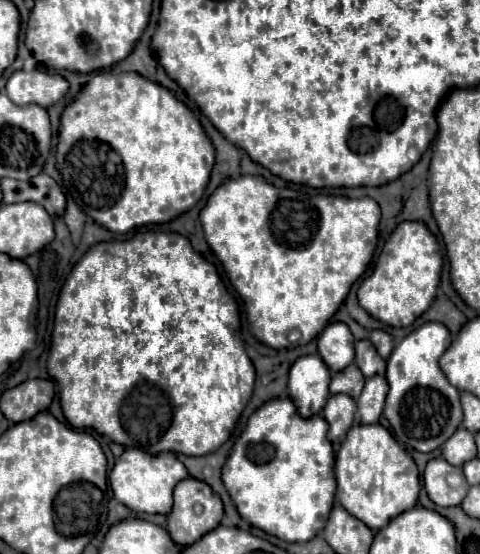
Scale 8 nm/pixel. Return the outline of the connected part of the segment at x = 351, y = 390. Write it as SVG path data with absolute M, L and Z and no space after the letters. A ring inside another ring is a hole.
M351 363L347 369L339 371L333 375L331 379L331 385L329 385L329 391L335 395L335 393L345 393L353 399L359 397L359 393L363 391L363 385L365 385L365 377L363 373L359 371L359 367L355 363Z

